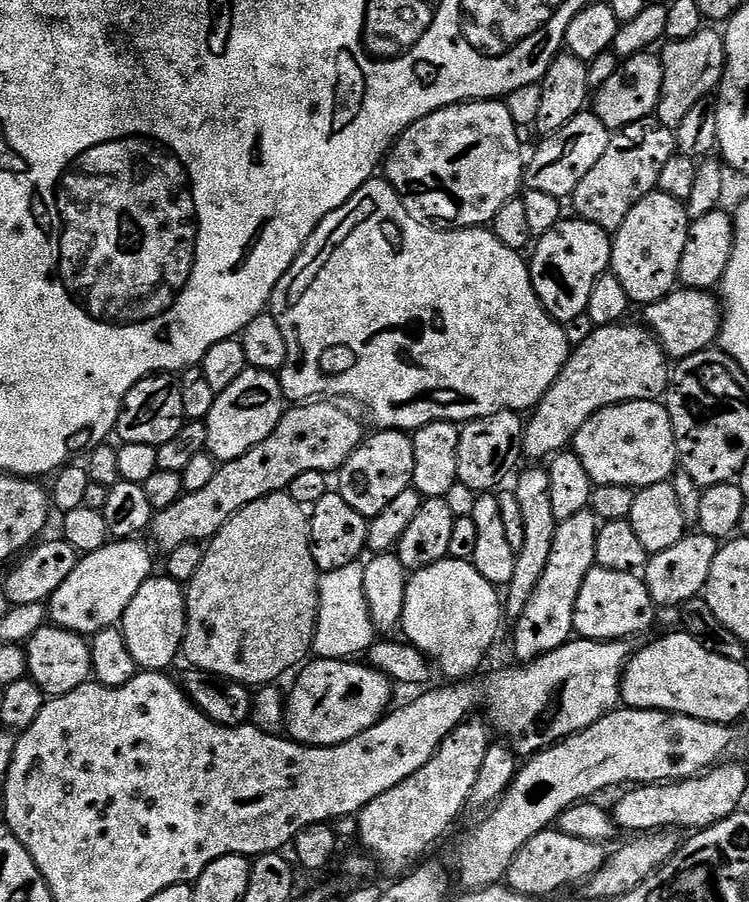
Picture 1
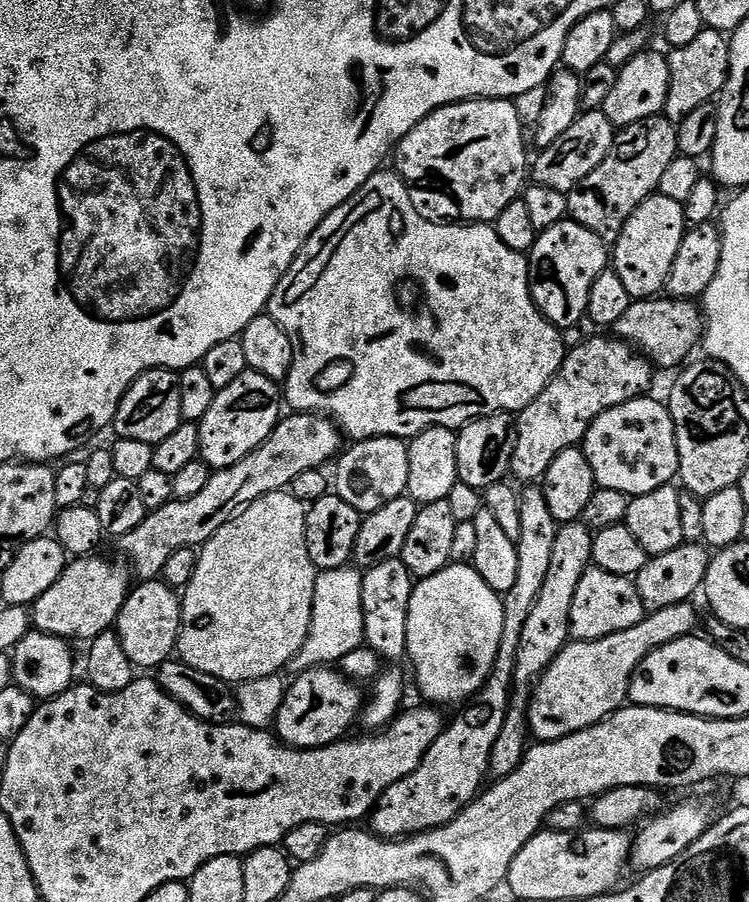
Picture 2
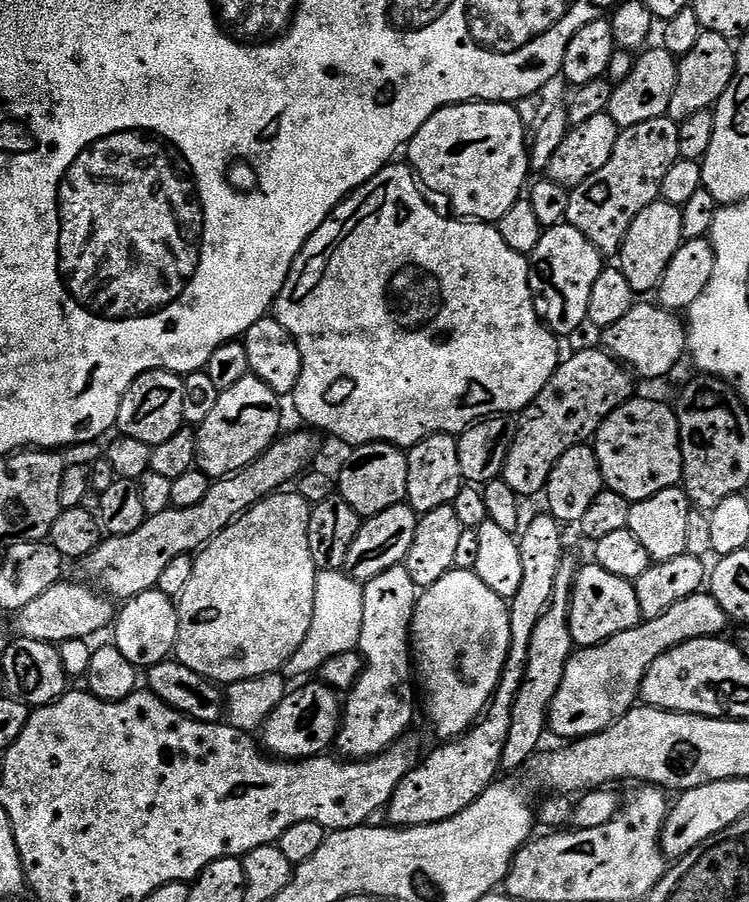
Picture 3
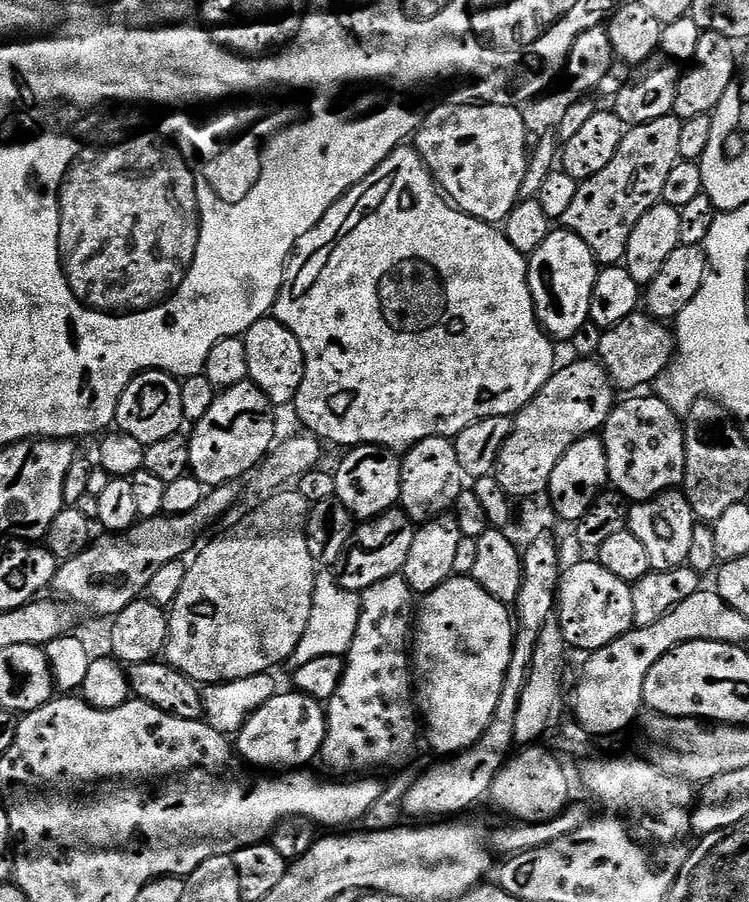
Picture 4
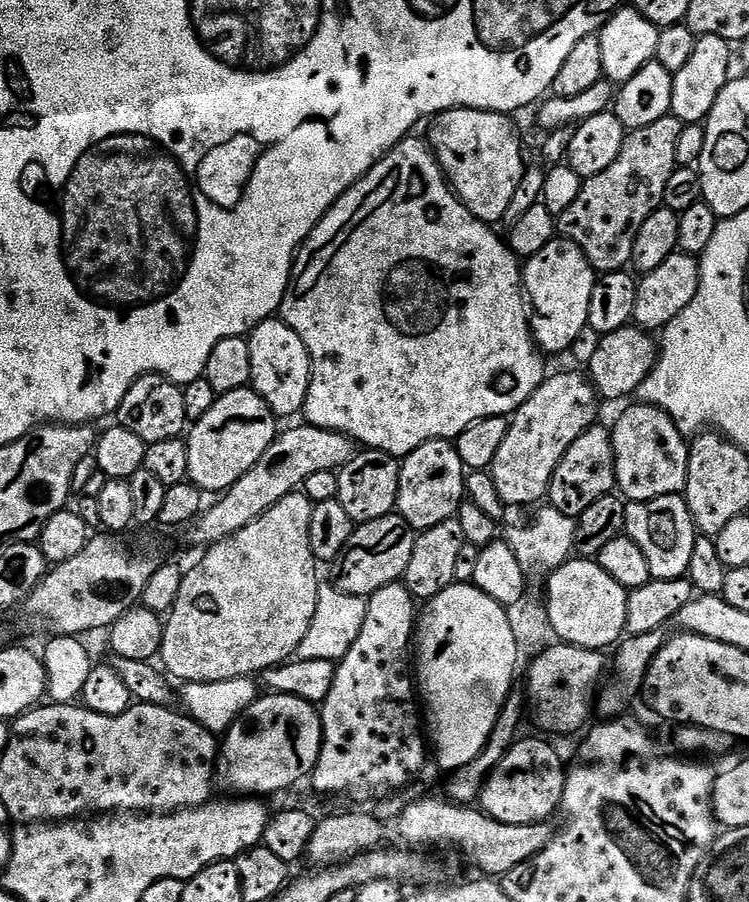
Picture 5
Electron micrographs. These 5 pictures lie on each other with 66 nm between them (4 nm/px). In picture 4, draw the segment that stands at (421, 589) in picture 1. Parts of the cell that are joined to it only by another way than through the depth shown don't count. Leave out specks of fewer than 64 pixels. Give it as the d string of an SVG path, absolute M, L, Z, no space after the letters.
M456 576L447 580L445 584L427 593L421 600L424 601L421 604L419 601L418 611L414 616L414 699L419 715L422 717L423 731L424 728L428 731L429 746L437 752L437 757L447 758L474 746L474 742L478 742L478 738L482 738L482 734L486 734L486 730L494 718L494 710L498 710L498 698L502 698L502 686L506 682L506 670L510 666L512 657L514 616L509 605L498 602L498 598L490 598L490 594L486 594L486 590L482 590L482 586L478 586L475 580L466 576Z

